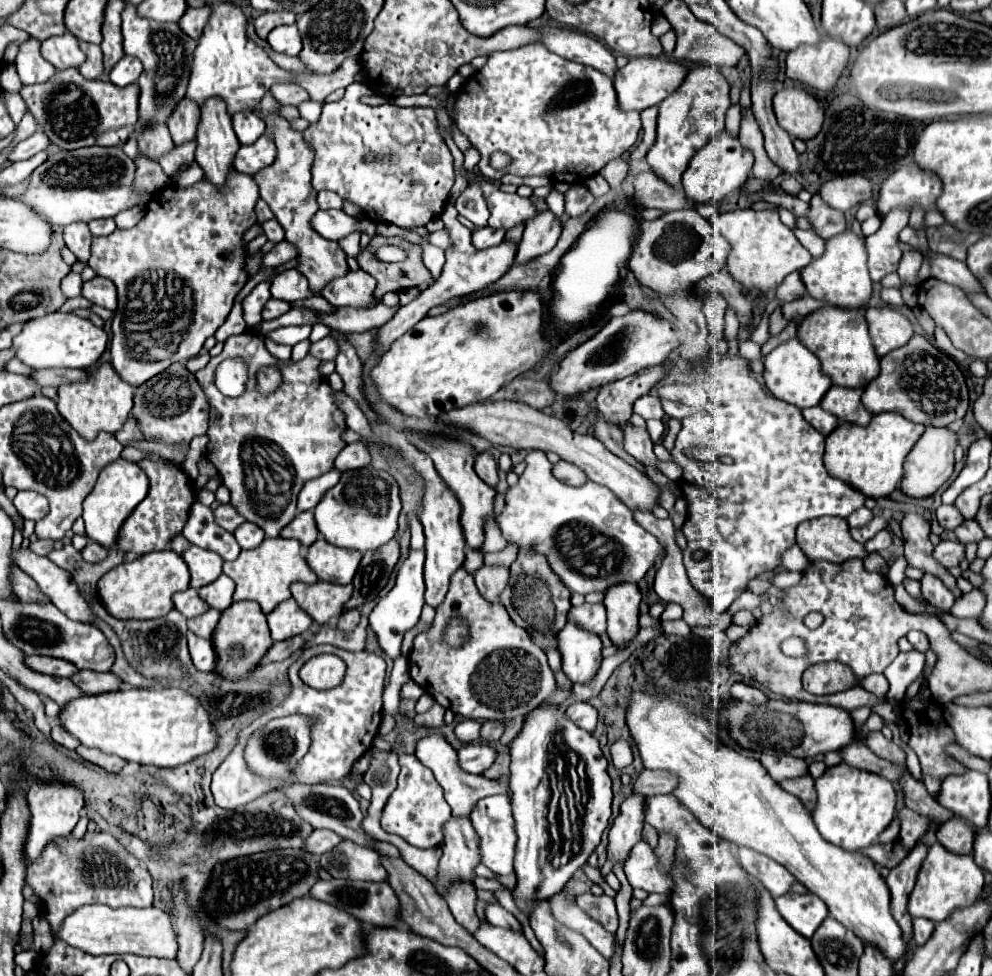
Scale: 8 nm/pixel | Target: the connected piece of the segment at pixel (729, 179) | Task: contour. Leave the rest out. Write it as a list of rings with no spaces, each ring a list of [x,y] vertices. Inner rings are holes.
[[[723,131],[721,135],[713,137],[709,145],[705,145],[697,155],[691,159],[689,169],[683,173],[683,189],[689,201],[695,205],[715,205],[721,207],[723,201],[731,197],[731,193],[739,193],[741,187],[747,183],[751,177],[751,165],[753,165],[753,155],[745,151],[739,143],[739,139],[733,139]]]

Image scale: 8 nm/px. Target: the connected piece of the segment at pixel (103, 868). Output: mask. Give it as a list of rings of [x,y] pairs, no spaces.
[[[87,833],[79,841],[65,837],[49,843],[41,857],[29,865],[29,885],[43,899],[47,911],[45,919],[55,929],[79,905],[105,903],[110,907],[151,907],[153,903],[149,873],[107,833]]]

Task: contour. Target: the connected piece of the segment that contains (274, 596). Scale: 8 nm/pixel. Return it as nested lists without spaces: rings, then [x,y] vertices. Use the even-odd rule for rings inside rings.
[[[267,537],[257,549],[241,551],[241,555],[235,561],[227,561],[223,565],[223,573],[231,577],[237,585],[233,601],[243,601],[243,599],[257,601],[263,613],[271,613],[281,601],[291,597],[289,587],[293,581],[303,581],[303,583],[319,581],[303,555],[301,543],[297,543],[297,539],[285,539],[285,537],[275,537],[275,539]]]

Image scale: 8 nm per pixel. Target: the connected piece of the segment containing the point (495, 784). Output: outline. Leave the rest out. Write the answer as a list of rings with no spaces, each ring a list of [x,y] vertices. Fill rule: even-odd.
[[[431,733],[429,737],[423,737],[417,745],[415,755],[425,767],[429,767],[435,773],[437,783],[445,791],[445,801],[453,809],[453,817],[469,817],[477,801],[487,797],[487,795],[509,794],[510,792],[509,775],[503,775],[503,777],[495,780],[488,780],[483,775],[473,775],[457,769],[457,751],[439,733]]]

